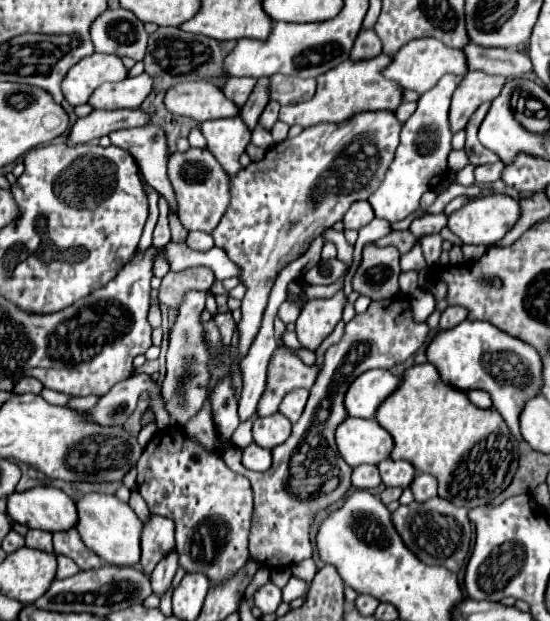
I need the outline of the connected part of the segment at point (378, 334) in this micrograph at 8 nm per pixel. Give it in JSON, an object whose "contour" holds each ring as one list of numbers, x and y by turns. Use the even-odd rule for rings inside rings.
{"contour":[[407,296,371,302,363,314,357,314,351,322,347,322,343,338,337,344,329,346,325,352,325,366,311,388,311,396,301,418,293,424,289,440,271,450,273,464,267,472,251,472,243,468,243,464,239,462,241,450,229,446,229,440,221,442,215,436,217,432,211,430,209,450,215,450,213,446,219,446,219,454,225,464,251,482,255,508,251,516,249,556,255,562,267,568,283,568,311,558,313,546,309,540,309,526,315,518,315,512,339,502,351,488,353,468,343,462,333,438,335,428,347,418,343,406,345,390,359,374,369,368,391,368,405,362,425,342,427,332,429,326,425,322,413,320,411,298]]}

